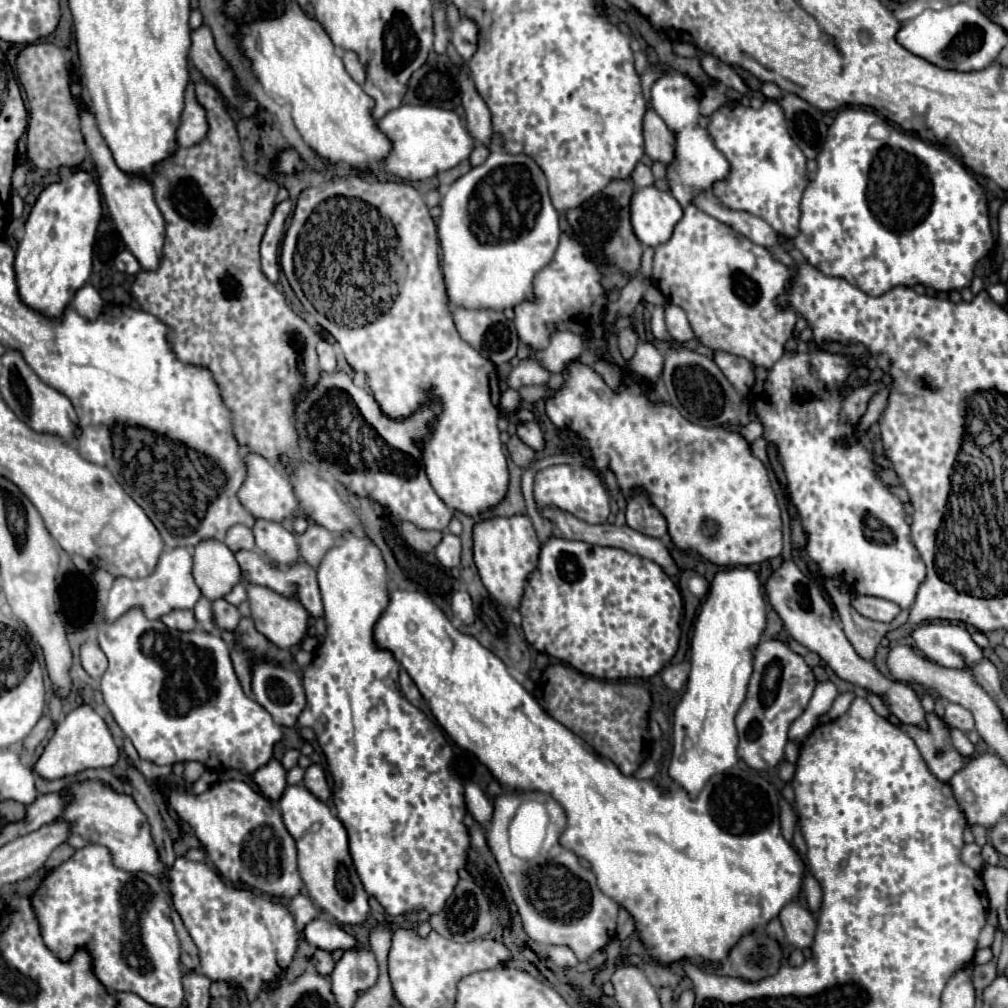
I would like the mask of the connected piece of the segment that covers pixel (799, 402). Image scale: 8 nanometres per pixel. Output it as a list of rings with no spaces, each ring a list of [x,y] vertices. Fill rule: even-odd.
[[[814,350],[810,354],[784,354],[770,370],[756,368],[756,384],[752,388],[750,402],[766,428],[766,440],[778,446],[784,472],[788,474],[792,500],[808,534],[806,550],[810,560],[820,564],[826,576],[840,578],[854,592],[890,600],[902,610],[908,610],[914,604],[918,586],[926,578],[926,566],[922,564],[922,558],[910,540],[910,526],[904,520],[906,512],[902,502],[876,476],[876,466],[870,454],[874,432],[870,430],[850,448],[840,444],[840,436],[852,432],[850,424],[838,422],[842,392],[836,388],[848,378],[848,372],[850,358],[828,354],[826,350]]]

